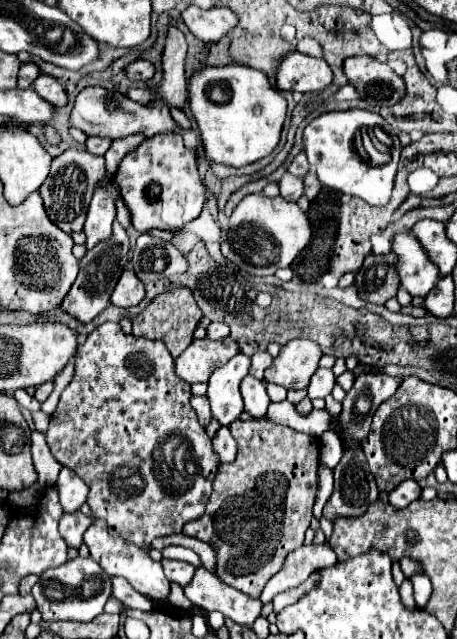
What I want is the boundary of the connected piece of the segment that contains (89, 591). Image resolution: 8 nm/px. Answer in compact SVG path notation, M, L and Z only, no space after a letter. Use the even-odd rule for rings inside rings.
M78 556L74 560L64 562L58 568L44 570L30 594L34 596L38 612L42 614L44 622L54 622L54 620L90 622L104 612L104 604L112 596L112 582L110 576L90 556L88 558Z

